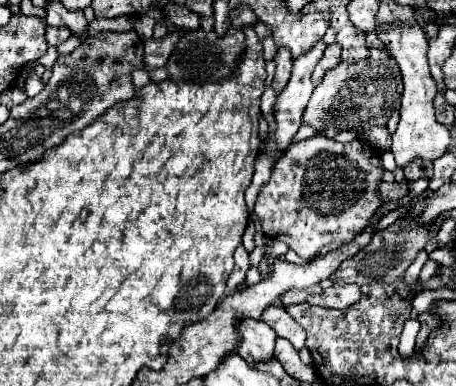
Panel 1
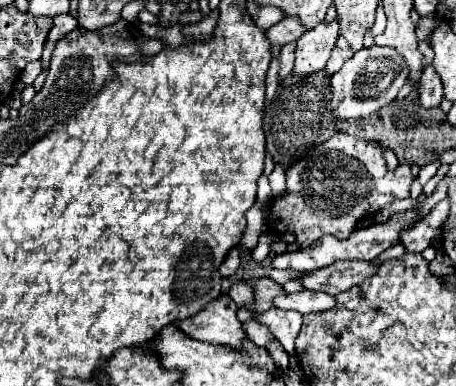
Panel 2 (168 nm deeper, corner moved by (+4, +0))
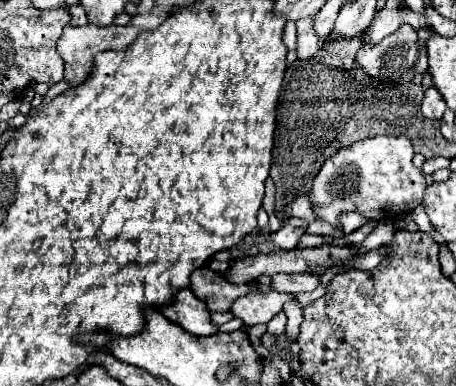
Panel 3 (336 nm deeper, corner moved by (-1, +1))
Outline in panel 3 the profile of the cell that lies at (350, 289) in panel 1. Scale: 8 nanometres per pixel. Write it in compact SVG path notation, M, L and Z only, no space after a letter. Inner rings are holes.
M255 291L239 297L231 313L239 317L245 325L257 325L257 323L269 323L273 315L283 311L283 305L287 301L293 301L293 295L279 293L279 291Z

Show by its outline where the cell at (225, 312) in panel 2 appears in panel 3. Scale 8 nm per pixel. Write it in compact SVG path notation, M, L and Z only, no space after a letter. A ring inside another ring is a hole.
M179 289L171 305L159 309L169 321L181 325L193 335L215 335L217 327L209 321L209 309L199 301L191 289Z

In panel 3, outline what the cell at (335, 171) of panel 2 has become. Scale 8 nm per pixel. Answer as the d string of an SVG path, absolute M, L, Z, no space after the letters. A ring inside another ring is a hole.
M377 135L341 149L323 165L323 171L315 177L309 193L317 219L337 227L343 211L357 211L375 221L413 211L421 205L423 189L427 187L423 171L413 165L413 155L411 141L407 141L407 137L393 135Z

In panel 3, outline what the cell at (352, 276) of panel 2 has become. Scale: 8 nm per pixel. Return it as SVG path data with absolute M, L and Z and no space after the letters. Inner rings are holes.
M275 273L271 275L271 289L283 293L299 293L299 291L313 291L319 285L319 277L309 273Z

